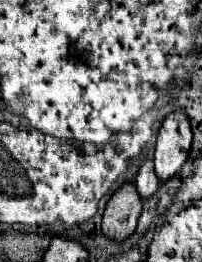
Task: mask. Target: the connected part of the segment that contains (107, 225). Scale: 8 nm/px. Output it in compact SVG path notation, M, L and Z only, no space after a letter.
M125 183L105 205L103 235L111 241L125 241L135 233L137 219L141 215L141 201L133 183Z

